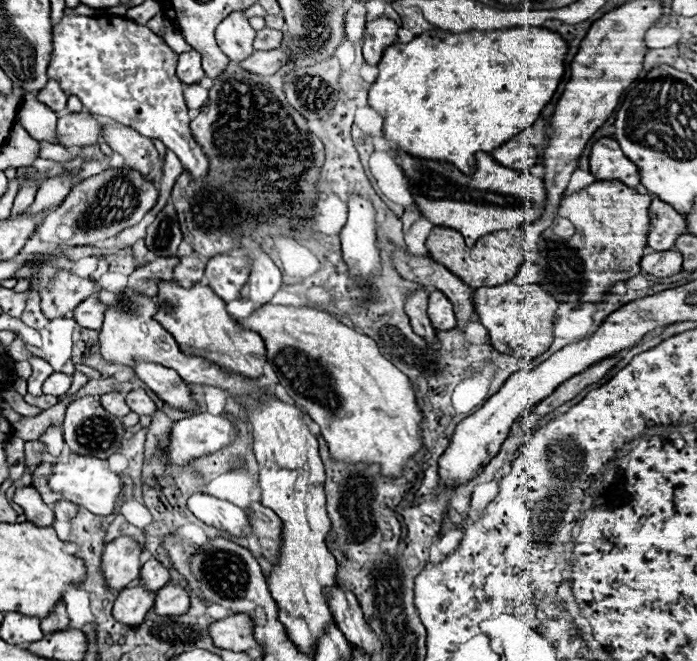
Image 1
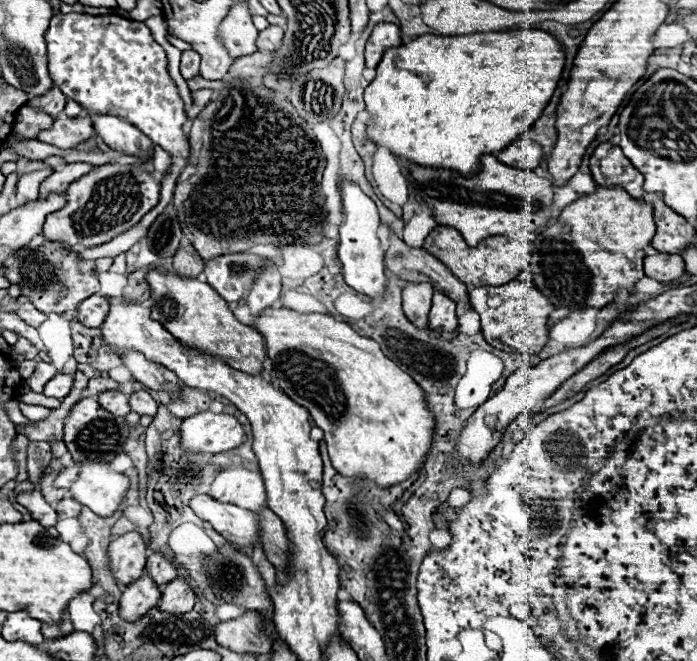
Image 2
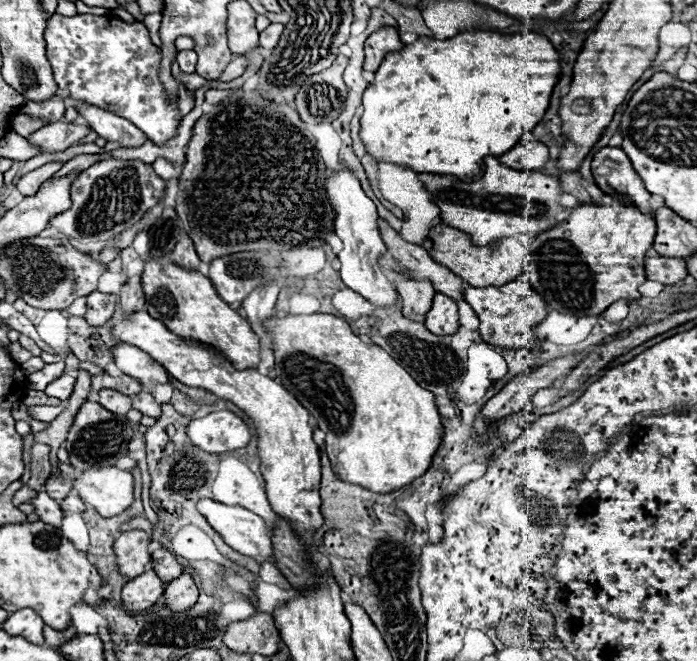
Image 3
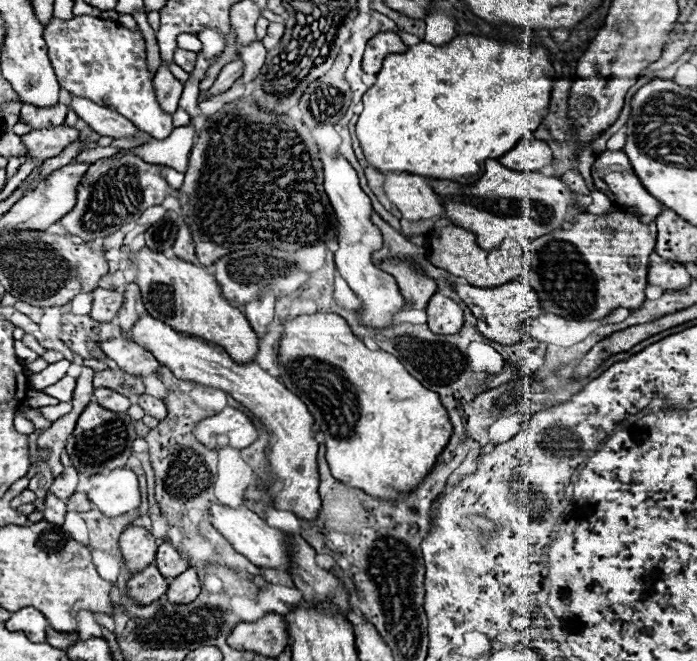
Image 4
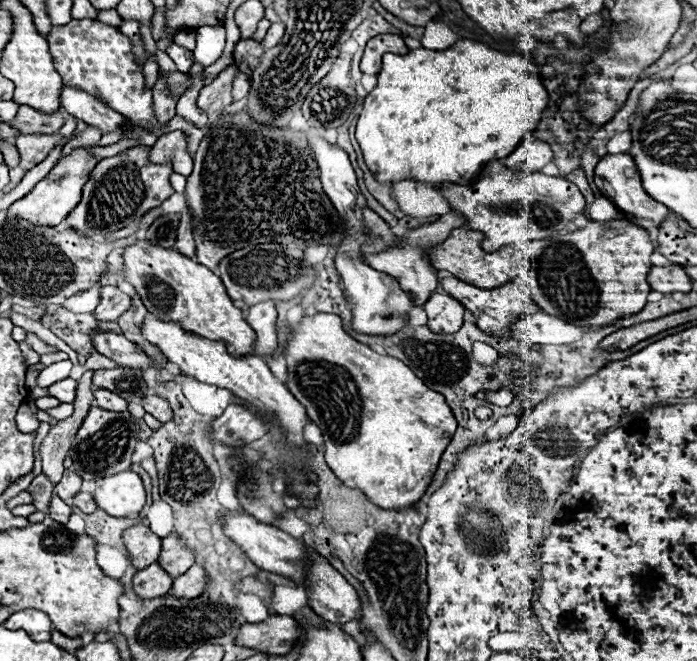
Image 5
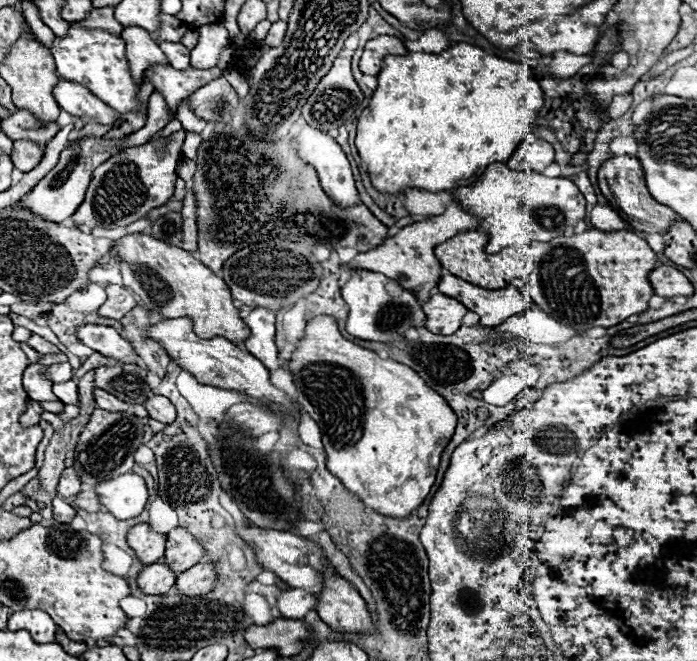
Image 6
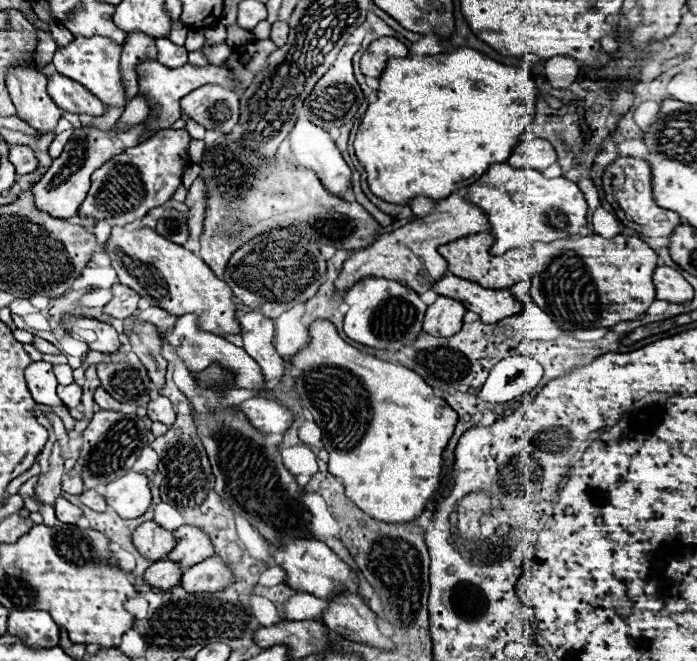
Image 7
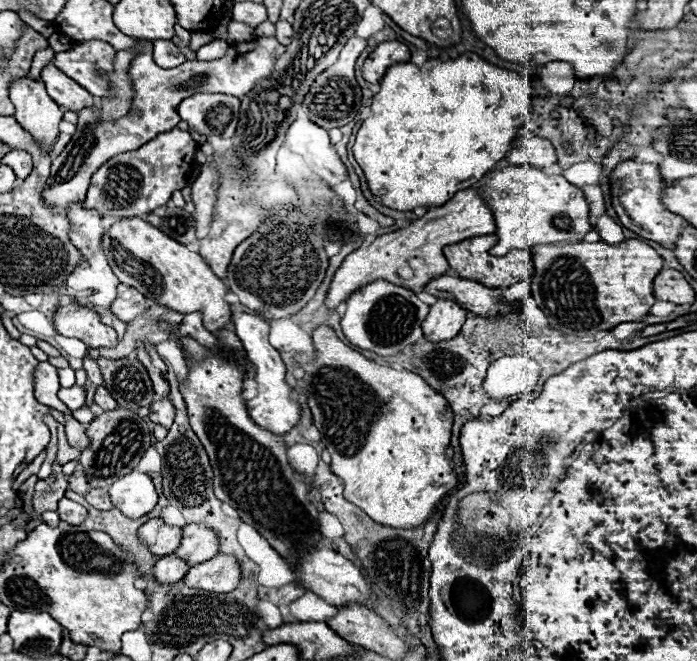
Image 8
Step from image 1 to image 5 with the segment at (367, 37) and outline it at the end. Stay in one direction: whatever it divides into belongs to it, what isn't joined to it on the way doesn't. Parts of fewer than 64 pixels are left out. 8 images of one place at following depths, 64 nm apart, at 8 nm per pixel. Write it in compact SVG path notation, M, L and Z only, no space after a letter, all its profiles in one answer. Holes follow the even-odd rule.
M378 34L372 40L368 40L362 62L360 62L360 70L366 74L378 74L380 72L380 64L382 64L382 56L386 52L392 54L406 54L408 48L404 44L404 40L396 34Z

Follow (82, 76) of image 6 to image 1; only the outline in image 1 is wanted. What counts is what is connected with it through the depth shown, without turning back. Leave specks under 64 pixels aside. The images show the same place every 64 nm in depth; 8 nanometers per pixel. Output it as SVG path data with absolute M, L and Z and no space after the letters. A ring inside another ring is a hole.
M64 16L54 28L52 28L52 60L48 66L48 76L58 80L62 90L66 94L76 94L84 108L98 114L108 116L120 124L126 124L148 138L160 138L166 148L170 148L180 162L184 164L184 170L194 176L194 180L202 180L206 176L206 154L198 144L194 142L194 136L190 132L190 116L188 108L182 96L182 82L174 76L176 74L176 60L178 54L174 54L160 36L156 36L148 26L140 26L126 18L90 18L90 16Z

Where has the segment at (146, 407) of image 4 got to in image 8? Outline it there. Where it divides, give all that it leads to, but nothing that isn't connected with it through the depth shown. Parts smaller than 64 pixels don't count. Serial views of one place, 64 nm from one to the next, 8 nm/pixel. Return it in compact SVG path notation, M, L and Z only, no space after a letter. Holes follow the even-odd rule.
M162 398L162 400L156 400L150 404L150 414L148 418L154 422L154 424L162 424L164 428L170 428L170 424L174 422L174 406L168 398Z

